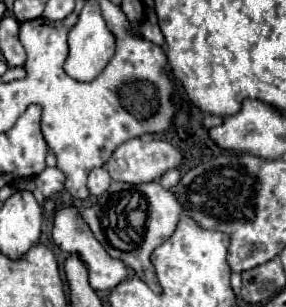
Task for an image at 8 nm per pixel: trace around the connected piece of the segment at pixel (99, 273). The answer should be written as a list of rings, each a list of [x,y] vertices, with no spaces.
[[[61,206],[55,212],[55,224],[53,224],[52,238],[54,243],[69,254],[78,254],[81,260],[89,268],[89,284],[93,290],[111,290],[119,282],[123,282],[129,276],[129,270],[123,262],[117,262],[115,258],[109,258],[105,254],[105,248],[97,242],[93,232],[85,226],[85,222],[79,216],[79,210],[75,206]]]

